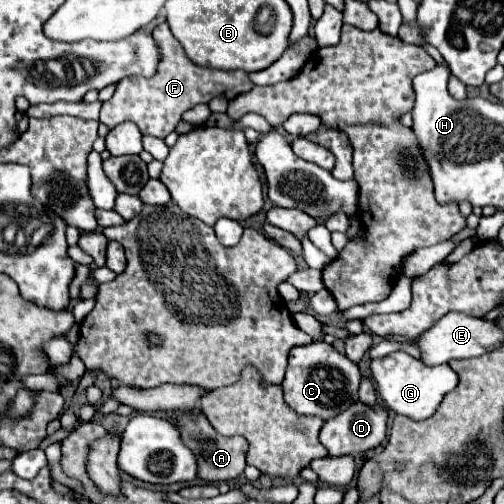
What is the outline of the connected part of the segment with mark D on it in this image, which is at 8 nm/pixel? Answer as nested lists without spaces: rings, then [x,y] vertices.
[[[361,401],[351,403],[349,411],[343,411],[343,415],[335,419],[327,419],[321,427],[321,443],[329,451],[329,455],[355,455],[355,453],[365,453],[369,449],[375,449],[383,439],[387,431],[387,417],[389,411],[387,407],[381,405],[381,409],[375,409],[371,405],[365,405]]]

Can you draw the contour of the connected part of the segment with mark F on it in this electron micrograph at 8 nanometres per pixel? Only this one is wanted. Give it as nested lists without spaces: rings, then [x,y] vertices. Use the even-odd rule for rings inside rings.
[[[161,23],[153,29],[153,37],[157,41],[157,45],[161,47],[161,63],[157,73],[147,79],[147,77],[127,77],[123,79],[113,97],[109,101],[103,103],[101,107],[101,123],[105,123],[109,129],[113,129],[115,125],[123,123],[123,121],[133,121],[143,135],[151,135],[151,137],[159,137],[165,139],[181,121],[181,115],[199,105],[199,103],[209,103],[213,97],[221,95],[227,97],[233,89],[235,89],[235,97],[251,91],[251,87],[255,87],[249,79],[249,75],[245,71],[219,71],[219,69],[209,69],[209,67],[197,67],[183,51],[183,47],[179,45],[179,41],[173,37],[171,29],[167,23]]]

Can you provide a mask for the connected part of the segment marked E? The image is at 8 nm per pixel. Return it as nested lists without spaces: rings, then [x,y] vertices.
[[[449,313],[443,319],[435,323],[429,331],[419,335],[417,347],[421,349],[421,359],[431,365],[447,363],[451,359],[465,359],[465,357],[479,357],[487,351],[493,351],[503,343],[503,329],[495,321],[487,321],[481,317],[473,315],[463,315],[463,313]]]

